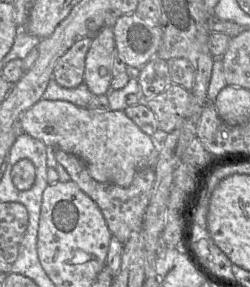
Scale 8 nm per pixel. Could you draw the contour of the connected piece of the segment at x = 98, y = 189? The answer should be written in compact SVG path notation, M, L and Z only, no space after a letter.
M62 149L54 150L58 163L67 170L71 180L97 204L113 236L124 244L134 233L141 231L155 183L156 174L154 168L143 168L139 170L135 174L130 186L121 187L113 183L96 181L89 174L85 162L78 156Z

